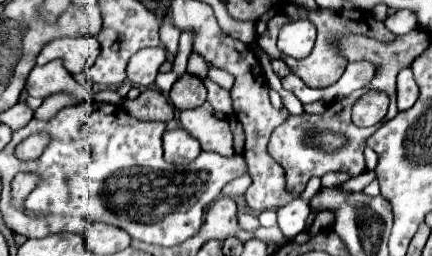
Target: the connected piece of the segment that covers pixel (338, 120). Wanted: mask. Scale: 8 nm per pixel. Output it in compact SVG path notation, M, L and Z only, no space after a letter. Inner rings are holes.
M362 90L352 92L346 100L338 100L328 104L328 110L324 114L302 114L302 116L290 116L290 120L286 120L282 126L278 126L272 136L270 136L270 154L274 156L276 162L282 164L282 168L286 170L286 178L288 178L288 186L294 192L302 192L306 182L310 180L310 176L322 176L326 172L348 172L352 176L358 176L366 170L364 166L364 148L366 148L366 138L372 136L374 126L370 128L358 128L352 122L352 106L358 102L358 98L362 96ZM318 134L340 134L346 136L346 144L342 148L338 148L336 152L326 152L318 146L314 146L312 142L308 142L306 138L318 136Z

